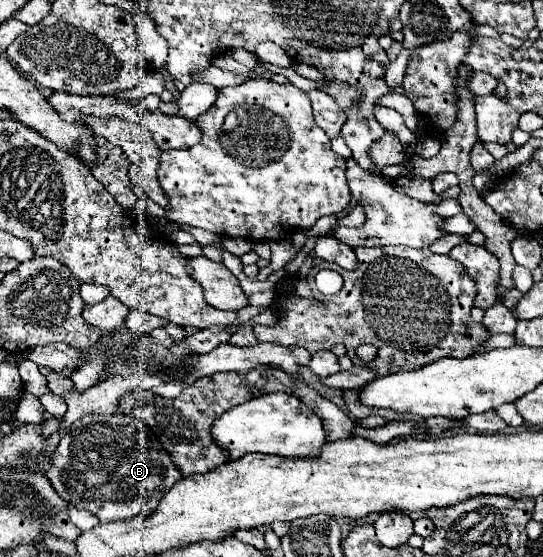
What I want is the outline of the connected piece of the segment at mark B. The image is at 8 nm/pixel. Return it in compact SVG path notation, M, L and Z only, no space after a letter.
M89 414L71 424L69 430L73 434L67 432L61 438L53 452L53 468L45 476L65 502L93 512L101 522L149 516L161 496L183 478L169 452L135 416Z

